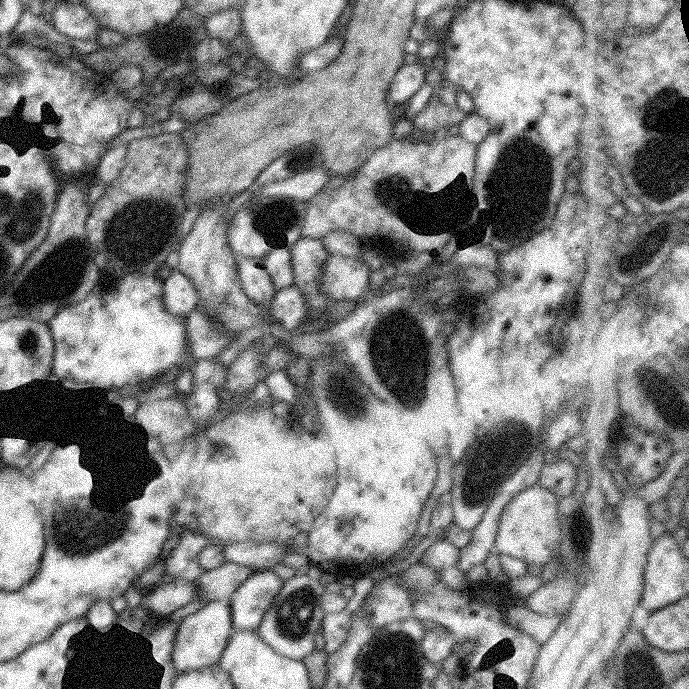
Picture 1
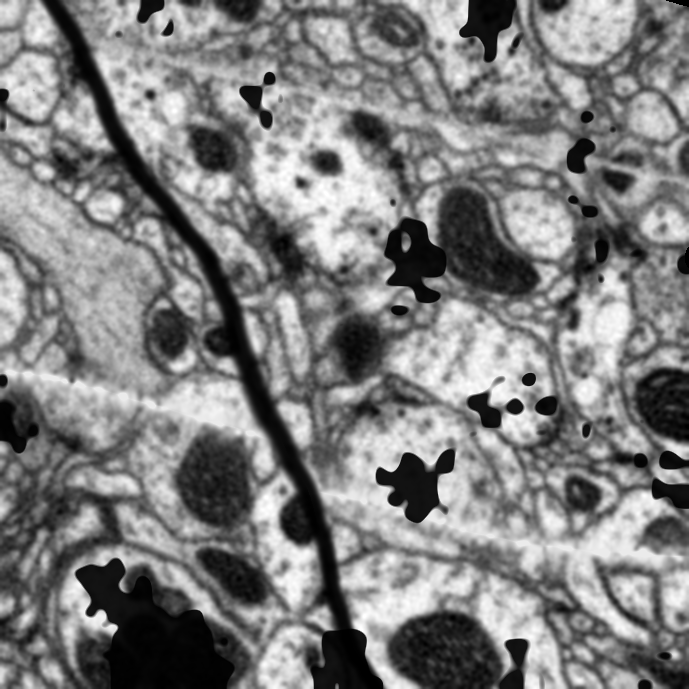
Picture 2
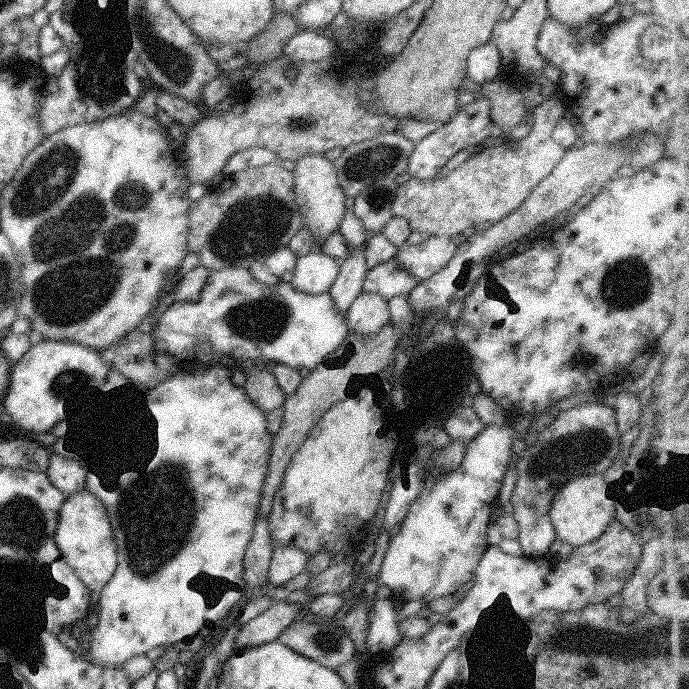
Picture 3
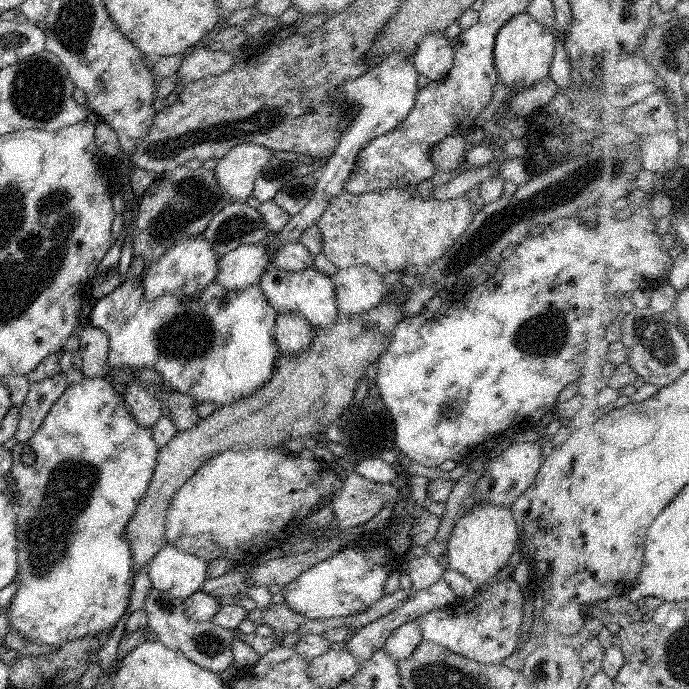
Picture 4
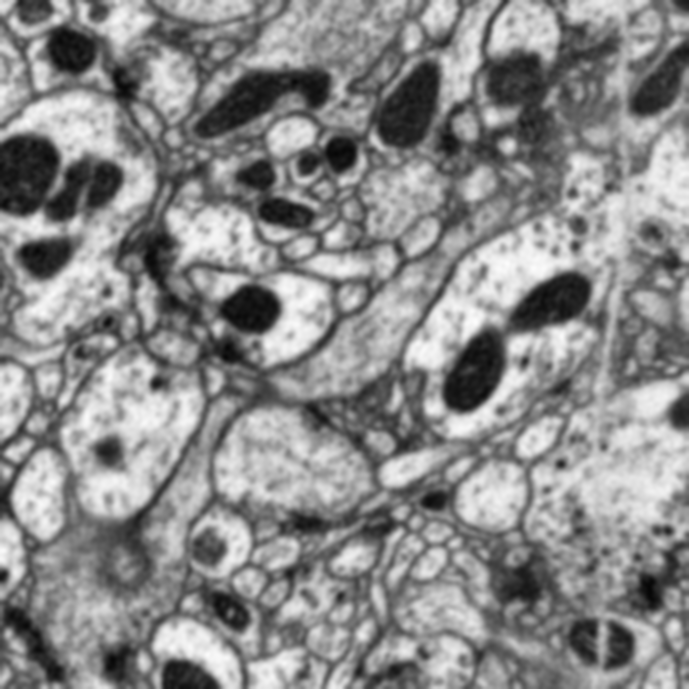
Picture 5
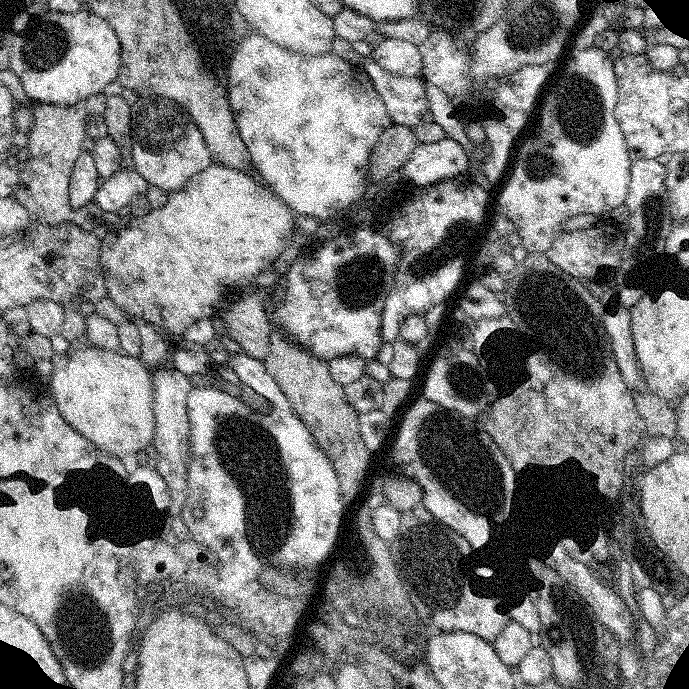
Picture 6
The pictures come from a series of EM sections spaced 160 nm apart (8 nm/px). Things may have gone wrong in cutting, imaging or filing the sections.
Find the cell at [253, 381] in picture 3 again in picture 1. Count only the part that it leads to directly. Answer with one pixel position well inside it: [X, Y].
[167, 422]

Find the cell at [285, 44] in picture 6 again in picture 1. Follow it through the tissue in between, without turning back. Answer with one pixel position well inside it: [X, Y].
[11, 558]

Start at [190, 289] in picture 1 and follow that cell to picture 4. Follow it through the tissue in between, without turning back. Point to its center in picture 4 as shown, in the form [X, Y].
[244, 265]

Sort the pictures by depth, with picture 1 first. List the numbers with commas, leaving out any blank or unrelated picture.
1, 2, 3, 4, 5, 6

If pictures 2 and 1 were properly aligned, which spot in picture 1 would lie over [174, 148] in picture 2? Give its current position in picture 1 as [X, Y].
[513, 151]

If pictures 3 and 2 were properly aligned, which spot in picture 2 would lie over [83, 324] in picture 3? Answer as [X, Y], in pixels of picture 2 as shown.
[247, 647]

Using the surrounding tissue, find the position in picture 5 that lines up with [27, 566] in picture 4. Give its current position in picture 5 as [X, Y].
[67, 535]

